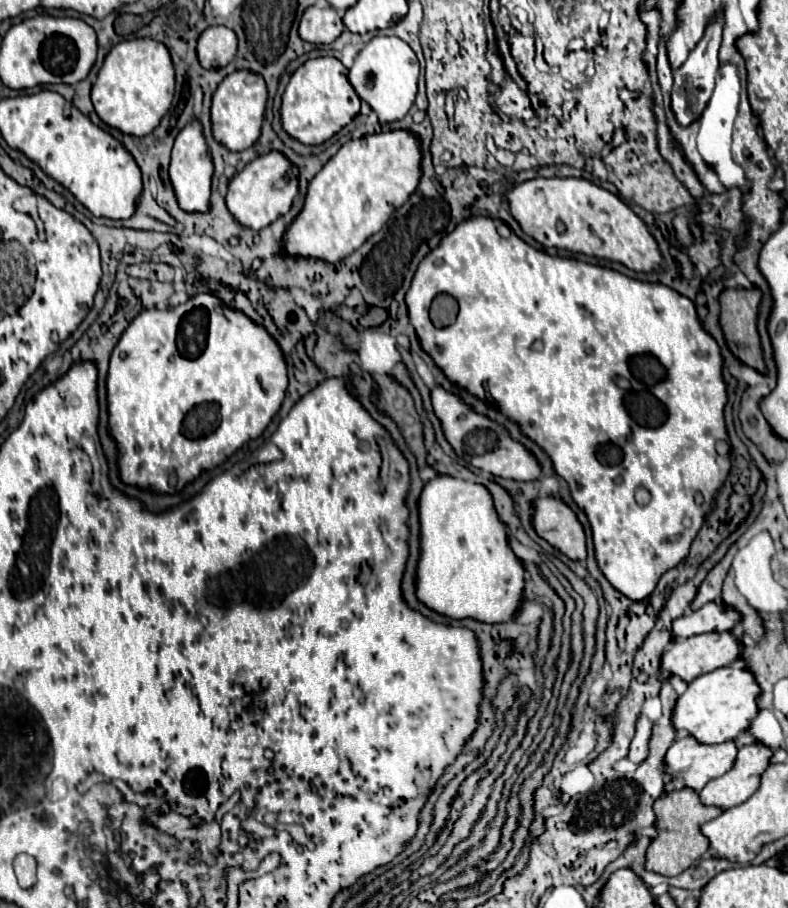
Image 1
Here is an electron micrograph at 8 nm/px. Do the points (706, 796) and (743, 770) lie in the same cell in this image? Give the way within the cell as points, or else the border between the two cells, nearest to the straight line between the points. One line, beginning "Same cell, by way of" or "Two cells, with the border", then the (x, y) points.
Same cell, by way of (724, 784)

